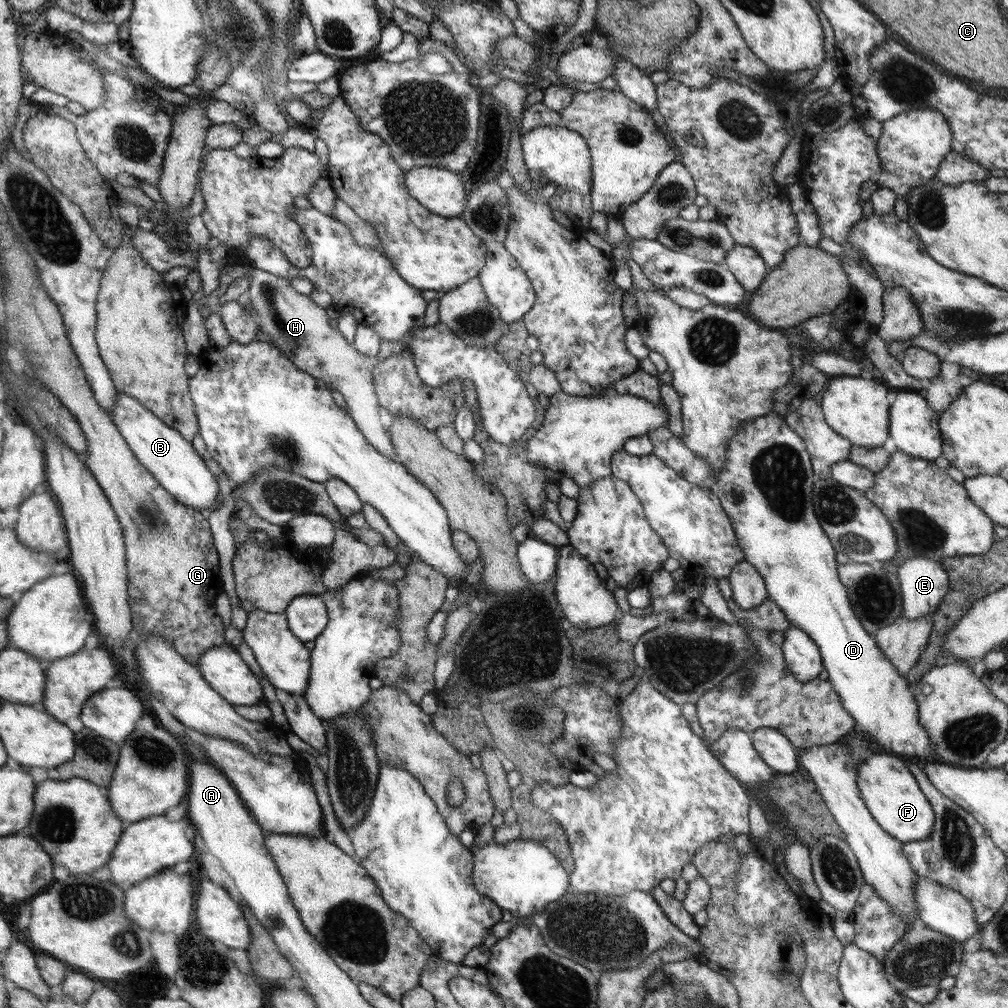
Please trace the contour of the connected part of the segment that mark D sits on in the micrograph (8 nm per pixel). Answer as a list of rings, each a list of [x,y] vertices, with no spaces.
[[[770,412],[743,422],[740,430],[730,438],[724,468],[717,475],[712,490],[730,517],[745,561],[752,564],[764,578],[767,598],[776,603],[792,626],[803,630],[818,646],[824,669],[828,672],[828,681],[839,694],[842,706],[854,718],[856,728],[880,744],[887,753],[934,758],[935,746],[917,718],[918,705],[911,691],[912,685],[896,671],[852,610],[846,587],[838,576],[837,551],[822,530],[813,509],[814,474],[804,439],[792,432],[784,417]]]

